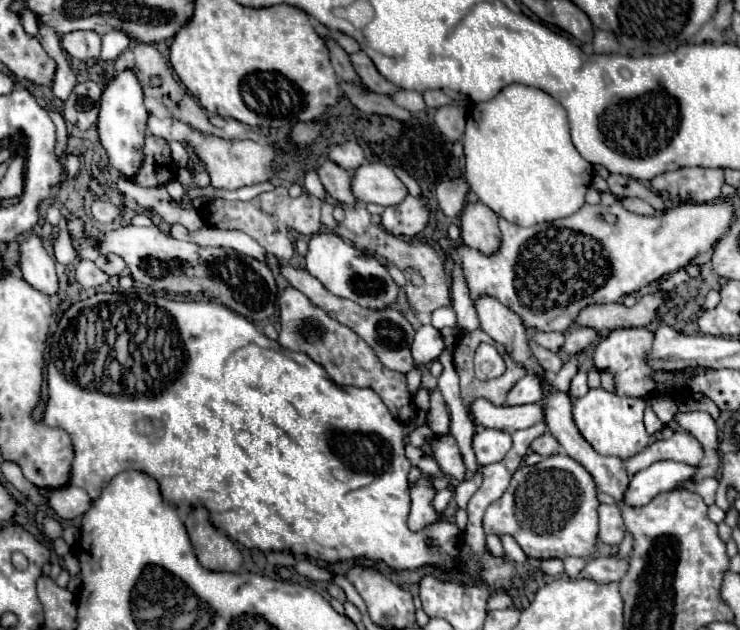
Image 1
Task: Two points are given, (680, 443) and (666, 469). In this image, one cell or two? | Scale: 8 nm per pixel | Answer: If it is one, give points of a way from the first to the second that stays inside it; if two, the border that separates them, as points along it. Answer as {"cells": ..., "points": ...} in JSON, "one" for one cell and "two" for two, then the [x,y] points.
{"cells":"two","points":[[630,477],[661,460],[674,460],[678,463],[688,464],[690,467],[696,467]]}

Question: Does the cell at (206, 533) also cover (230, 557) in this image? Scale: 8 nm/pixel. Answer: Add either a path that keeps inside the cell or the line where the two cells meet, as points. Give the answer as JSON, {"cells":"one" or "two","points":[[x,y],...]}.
{"cells":"one","points":[[220,546],[223,555]]}

